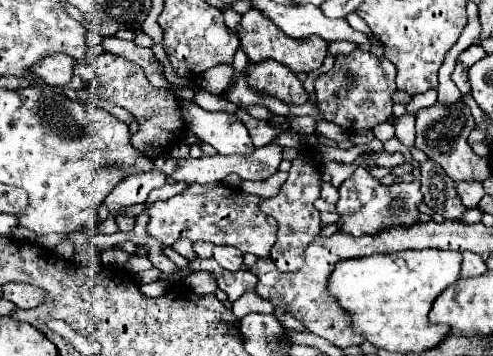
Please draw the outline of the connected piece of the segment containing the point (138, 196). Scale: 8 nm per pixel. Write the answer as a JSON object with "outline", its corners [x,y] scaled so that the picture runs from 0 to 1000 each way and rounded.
{"outline":[[[320,475],[288,492],[264,492],[239,525],[227,531],[227,542],[211,559],[211,576],[223,604],[235,604],[235,593],[247,581],[292,570],[300,542],[316,525],[329,525],[333,514],[337,514],[337,492],[329,492],[329,480]]]}

